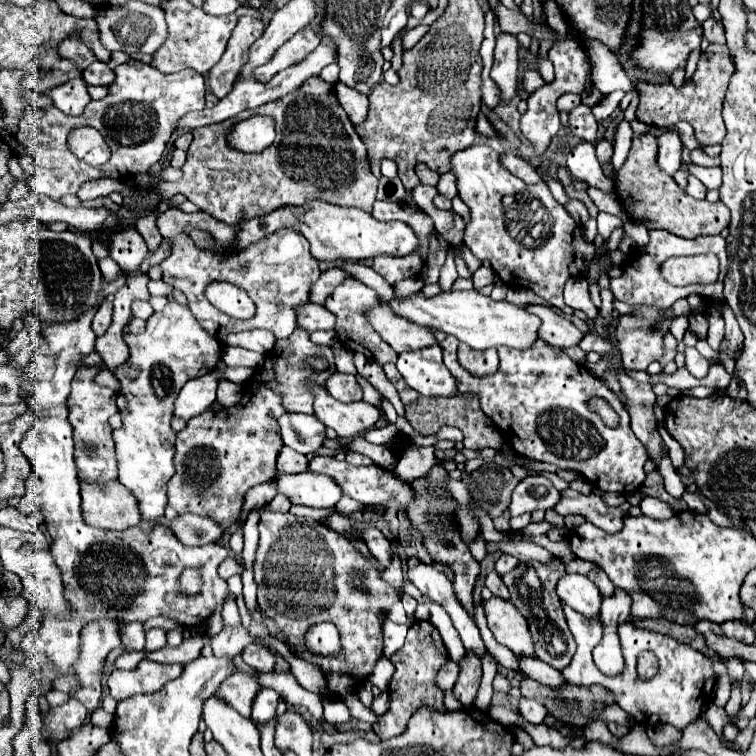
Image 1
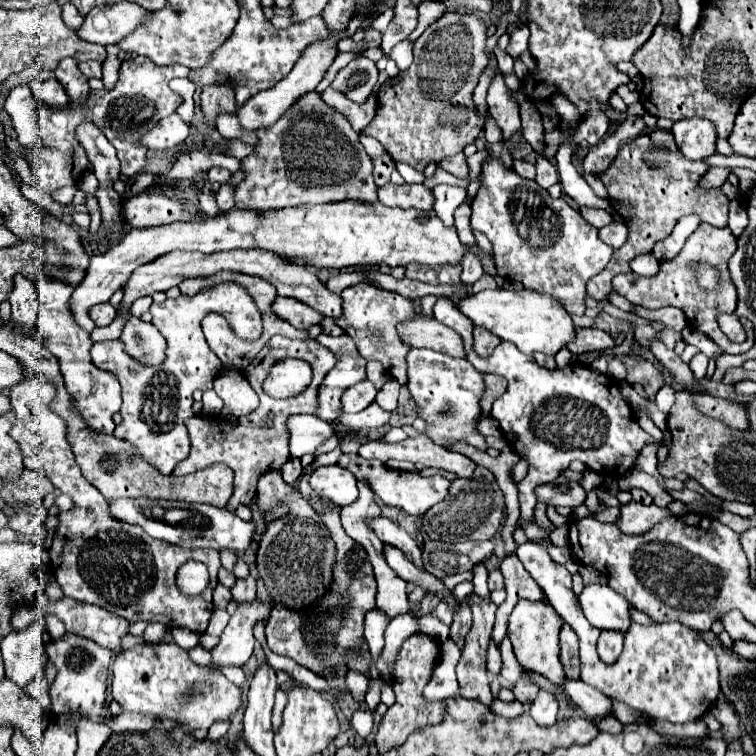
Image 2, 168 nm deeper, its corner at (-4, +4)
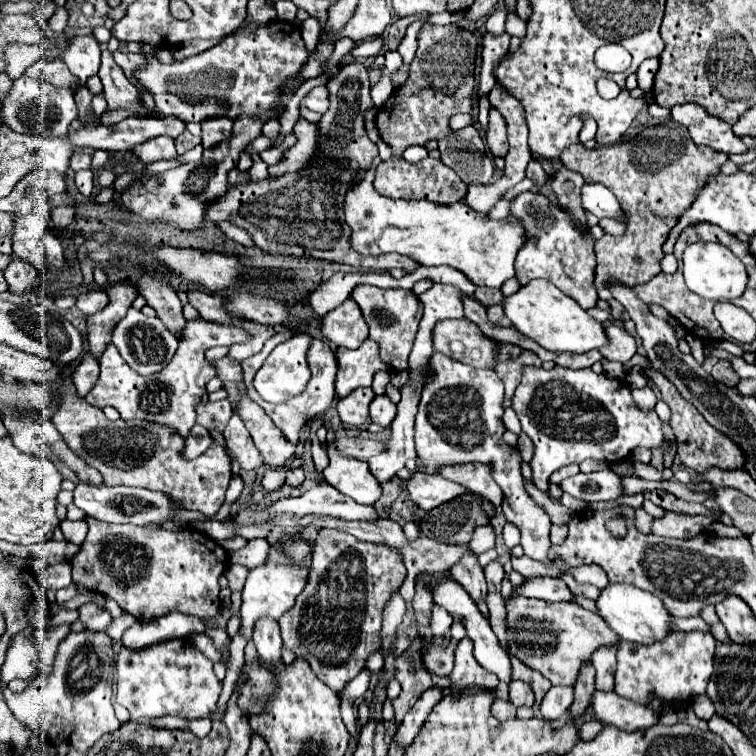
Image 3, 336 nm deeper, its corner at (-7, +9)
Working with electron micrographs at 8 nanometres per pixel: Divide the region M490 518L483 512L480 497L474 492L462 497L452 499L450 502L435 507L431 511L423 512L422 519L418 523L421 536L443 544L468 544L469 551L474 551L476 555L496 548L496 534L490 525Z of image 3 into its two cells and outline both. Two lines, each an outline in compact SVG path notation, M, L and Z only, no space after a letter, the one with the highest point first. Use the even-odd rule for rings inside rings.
M474 492L423 512L418 523L421 536L443 544L468 544L475 527L490 523L480 497Z
M487 523L480 527L475 527L471 540L468 543L469 551L474 551L476 555L481 555L481 553L489 549L496 548L495 544L497 538L491 526L490 523Z

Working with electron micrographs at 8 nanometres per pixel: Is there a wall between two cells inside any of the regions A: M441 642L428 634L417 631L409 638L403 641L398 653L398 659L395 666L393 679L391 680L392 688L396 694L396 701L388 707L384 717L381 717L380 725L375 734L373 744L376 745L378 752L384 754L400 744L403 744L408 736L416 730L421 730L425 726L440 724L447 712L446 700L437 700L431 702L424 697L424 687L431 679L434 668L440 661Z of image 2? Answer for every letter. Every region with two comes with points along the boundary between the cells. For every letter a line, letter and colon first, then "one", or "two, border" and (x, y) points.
A: one

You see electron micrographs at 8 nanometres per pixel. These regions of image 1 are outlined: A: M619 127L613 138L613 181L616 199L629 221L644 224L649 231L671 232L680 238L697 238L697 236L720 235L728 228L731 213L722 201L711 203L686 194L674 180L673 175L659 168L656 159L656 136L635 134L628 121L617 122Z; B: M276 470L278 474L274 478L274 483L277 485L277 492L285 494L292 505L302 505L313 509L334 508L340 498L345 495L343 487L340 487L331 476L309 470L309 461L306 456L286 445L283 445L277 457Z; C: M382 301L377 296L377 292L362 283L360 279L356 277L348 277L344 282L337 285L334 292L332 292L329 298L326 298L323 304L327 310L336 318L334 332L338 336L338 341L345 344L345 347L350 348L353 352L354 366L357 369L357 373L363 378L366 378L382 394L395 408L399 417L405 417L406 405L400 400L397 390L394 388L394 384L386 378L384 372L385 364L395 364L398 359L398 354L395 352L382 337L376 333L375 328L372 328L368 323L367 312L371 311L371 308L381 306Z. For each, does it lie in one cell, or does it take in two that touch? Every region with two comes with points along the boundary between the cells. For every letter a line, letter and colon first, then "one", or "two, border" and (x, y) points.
A: two, border (635, 134), (631, 138), (631, 146), (627, 156), (615, 172), (615, 186)
B: two, border (308, 471), (293, 473), (278, 474)
C: two, border (353, 353), (359, 351), (382, 366)

